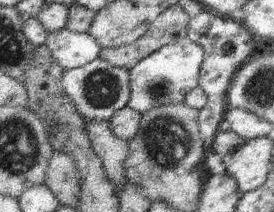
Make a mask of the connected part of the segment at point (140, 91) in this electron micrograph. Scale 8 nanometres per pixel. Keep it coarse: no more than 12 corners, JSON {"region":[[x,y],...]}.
{"region":[[185,36],[129,70],[143,114],[197,87],[205,52]]}

